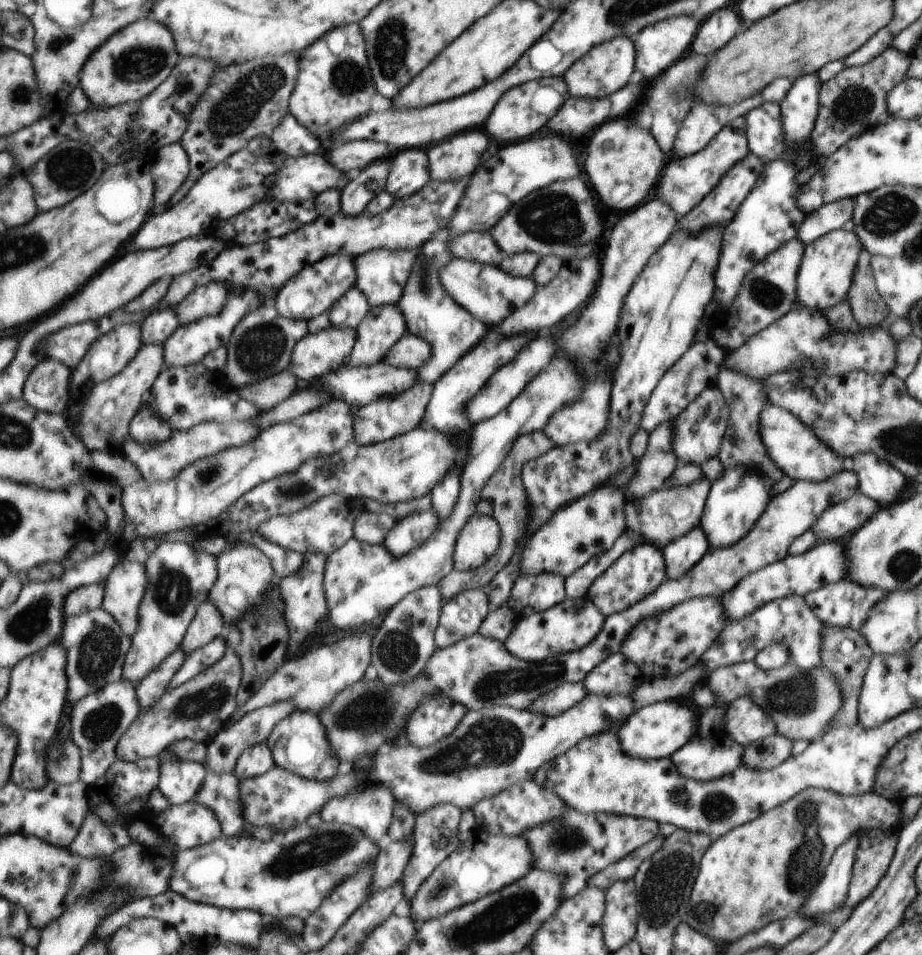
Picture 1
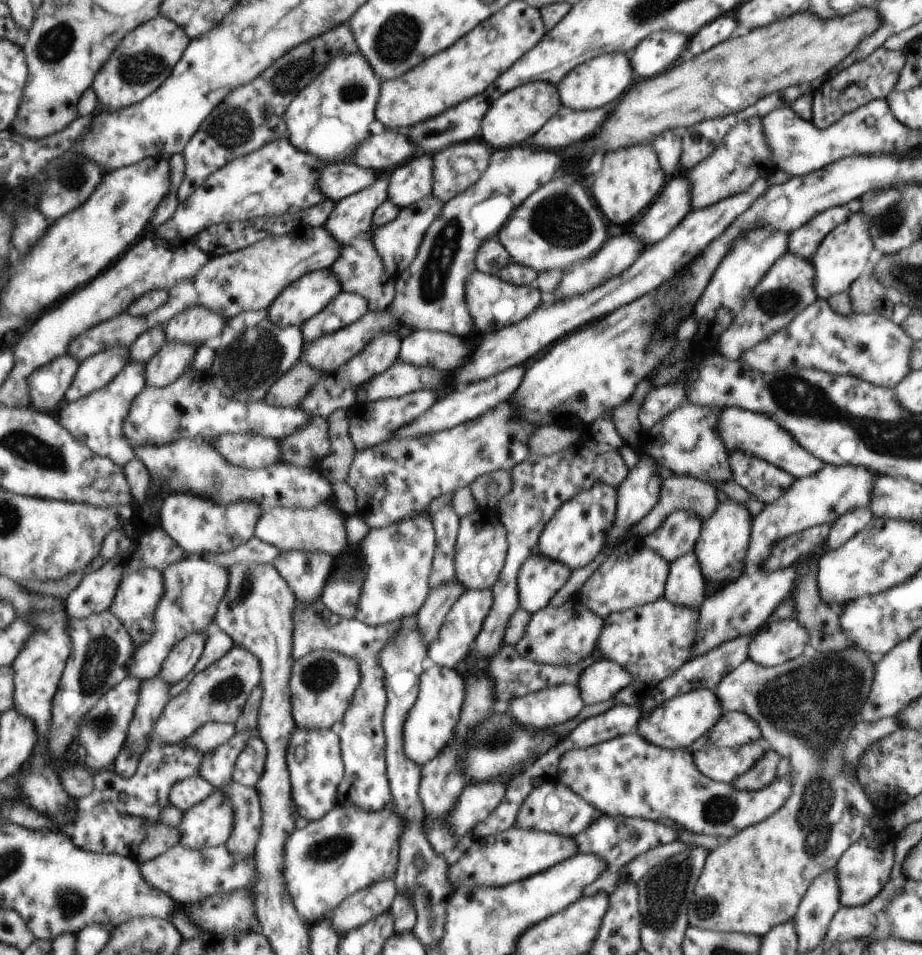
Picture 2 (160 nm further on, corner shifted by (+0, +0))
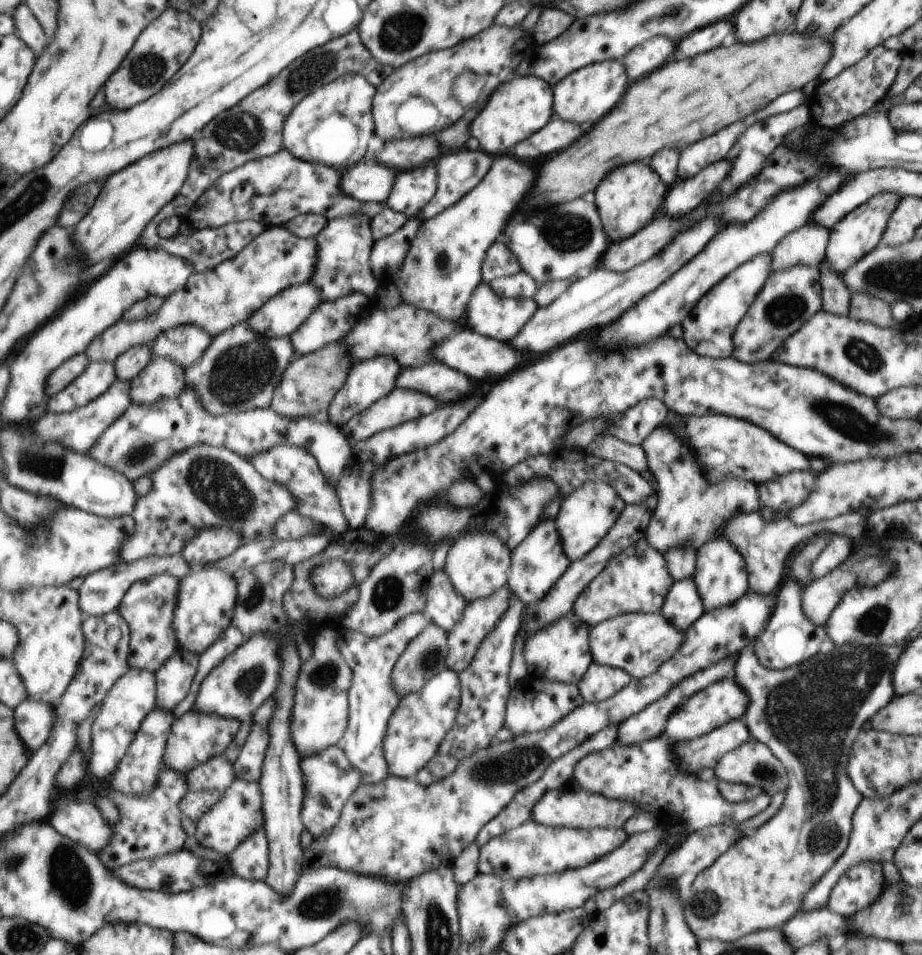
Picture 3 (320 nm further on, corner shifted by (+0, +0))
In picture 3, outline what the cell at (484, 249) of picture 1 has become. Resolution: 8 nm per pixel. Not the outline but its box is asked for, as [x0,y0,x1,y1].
[481,242,523,283]

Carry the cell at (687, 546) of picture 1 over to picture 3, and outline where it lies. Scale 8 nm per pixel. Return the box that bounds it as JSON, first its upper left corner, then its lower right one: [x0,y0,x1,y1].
[660,579,704,632]

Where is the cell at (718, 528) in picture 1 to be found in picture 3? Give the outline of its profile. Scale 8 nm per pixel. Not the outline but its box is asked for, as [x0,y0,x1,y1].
[692,536,748,612]

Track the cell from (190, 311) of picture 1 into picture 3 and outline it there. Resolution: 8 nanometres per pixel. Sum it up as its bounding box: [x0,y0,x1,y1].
[152,325,213,369]

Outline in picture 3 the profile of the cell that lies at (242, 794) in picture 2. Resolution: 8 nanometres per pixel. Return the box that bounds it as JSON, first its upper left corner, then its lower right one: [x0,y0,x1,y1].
[229,829,270,881]

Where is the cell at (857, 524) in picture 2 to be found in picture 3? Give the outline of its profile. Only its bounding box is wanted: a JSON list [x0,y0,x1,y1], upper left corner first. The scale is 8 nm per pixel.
[811,534,851,579]

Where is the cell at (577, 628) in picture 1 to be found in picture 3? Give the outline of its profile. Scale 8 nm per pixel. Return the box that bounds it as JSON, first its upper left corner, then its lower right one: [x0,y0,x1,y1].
[522,612,591,685]

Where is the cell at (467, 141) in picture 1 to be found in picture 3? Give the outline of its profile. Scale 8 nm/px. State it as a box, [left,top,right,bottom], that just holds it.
[416,149,491,221]

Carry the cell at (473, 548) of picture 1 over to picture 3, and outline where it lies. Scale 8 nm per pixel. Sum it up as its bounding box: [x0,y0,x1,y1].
[442,529,511,603]

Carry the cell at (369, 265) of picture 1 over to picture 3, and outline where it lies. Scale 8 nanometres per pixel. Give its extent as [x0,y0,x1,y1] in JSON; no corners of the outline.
[311,213,382,301]

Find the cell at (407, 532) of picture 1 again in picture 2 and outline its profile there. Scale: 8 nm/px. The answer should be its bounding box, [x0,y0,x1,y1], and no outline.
[354,514,434,627]

